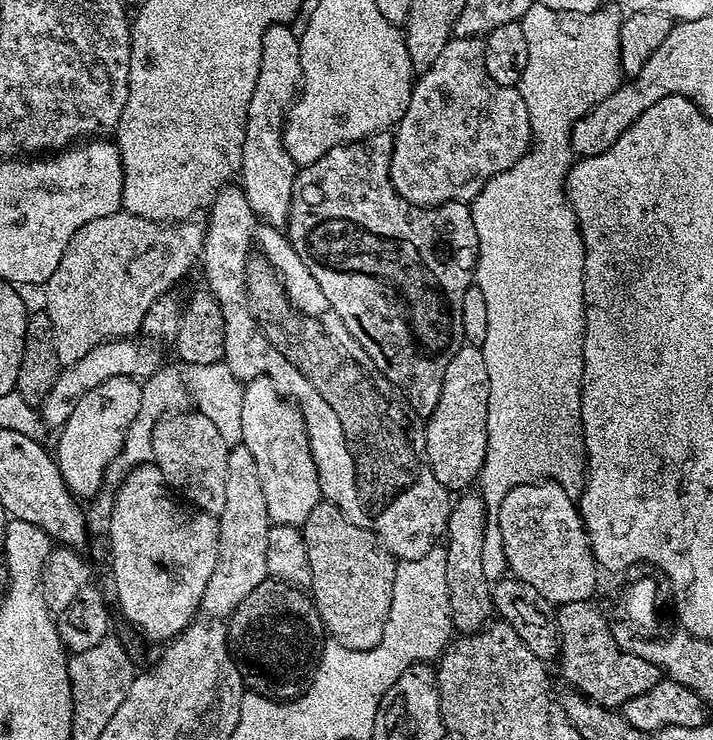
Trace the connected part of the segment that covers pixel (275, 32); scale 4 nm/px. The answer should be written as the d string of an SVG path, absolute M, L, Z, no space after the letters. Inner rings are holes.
M287 24L270 25L266 34L262 34L262 58L258 82L254 82L254 94L250 94L238 184L246 194L246 202L250 202L250 210L273 226L284 226L288 222L298 165L292 161L284 145L284 119L301 91L303 79L299 39Z

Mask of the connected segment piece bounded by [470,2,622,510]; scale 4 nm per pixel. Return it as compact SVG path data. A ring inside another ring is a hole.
M539 2L530 6L526 14L518 21L522 26L522 34L526 34L526 46L530 49L530 58L526 58L526 70L522 70L522 78L518 85L522 94L522 102L526 102L526 110L532 123L532 146L527 154L505 172L499 172L482 186L482 190L471 201L470 207L474 218L474 230L478 230L478 254L476 255L475 287L482 290L486 298L486 342L484 357L486 358L486 378L490 378L490 398L486 410L486 458L478 477L478 491L484 500L485 509L499 508L502 498L514 490L514 486L523 484L539 484L542 480L551 480L563 486L568 493L579 494L584 490L586 475L586 453L584 450L584 431L582 430L582 414L580 413L580 387L584 381L584 243L580 227L576 221L574 210L568 204L568 194L564 191L564 181L574 163L572 150L572 127L578 118L582 118L598 102L610 98L610 94L622 83L620 70L620 22L619 11L611 7L601 6L597 12L590 14L574 14L550 10L550 6L542 6Z

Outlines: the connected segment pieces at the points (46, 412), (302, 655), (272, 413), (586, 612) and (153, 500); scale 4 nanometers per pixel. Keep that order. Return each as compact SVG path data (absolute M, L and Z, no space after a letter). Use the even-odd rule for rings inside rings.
M144 338L108 340L105 344L94 346L94 350L90 350L90 354L78 358L78 362L67 365L61 371L50 394L46 394L43 404L39 405L38 411L45 425L49 429L59 429L68 421L68 415L72 413L76 403L94 386L98 386L110 378L130 376L133 380L140 382L152 376L162 365L159 351L161 352L161 349L155 343Z
M263 580L227 617L226 627L228 649L247 691L281 702L304 694L326 636L316 605L305 589L295 588L281 580Z
M261 378L249 380L244 384L242 443L250 450L250 454L254 454L254 463L258 466L258 479L262 481L262 495L266 497L269 521L272 524L303 526L306 518L310 518L310 510L314 510L314 506L321 503L322 500L318 470L314 466L303 414L293 401L280 395L271 380Z
M583 600L559 605L556 608L556 625L560 631L560 672L569 689L604 708L616 710L630 702L630 698L638 698L638 694L646 694L646 690L658 686L662 669L654 666L654 662L646 662L646 658L638 658L638 654L630 654L621 648L617 633L609 624L609 617L596 602Z
M154 462L133 469L115 494L114 510L106 534L112 542L112 584L116 587L120 612L146 639L171 642L197 619L201 609L200 602L206 590L206 582L210 582L210 574L214 574L220 553L219 519L198 508L185 506L174 498L164 482L162 470L158 470Z

